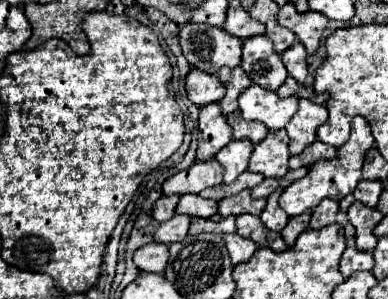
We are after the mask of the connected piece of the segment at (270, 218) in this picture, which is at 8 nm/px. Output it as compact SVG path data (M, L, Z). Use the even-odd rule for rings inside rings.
M274 190L270 196L268 196L268 206L264 208L264 212L262 212L262 216L260 216L260 220L270 228L270 230L274 230L274 232L280 232L286 224L288 224L288 214L280 208L280 204L278 204L278 198L280 198L280 194L282 194L282 190Z

